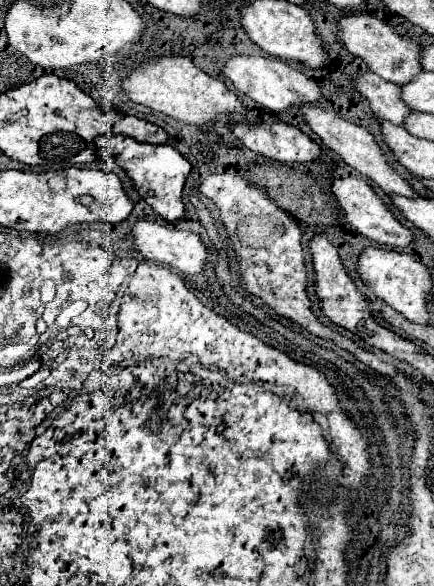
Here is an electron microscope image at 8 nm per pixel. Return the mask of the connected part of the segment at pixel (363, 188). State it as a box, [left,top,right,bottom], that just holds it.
[331,175,413,247]

